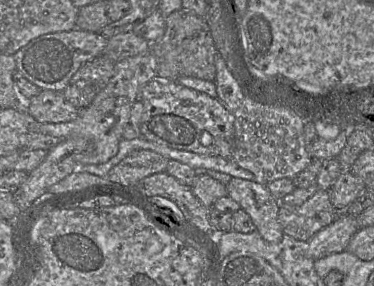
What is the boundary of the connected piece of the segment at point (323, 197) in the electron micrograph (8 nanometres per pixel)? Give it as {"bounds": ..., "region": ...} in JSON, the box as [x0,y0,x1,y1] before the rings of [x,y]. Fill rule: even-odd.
{"bounds":[278,189,338,242],"region":[[[319,189],[300,206],[280,203],[278,221],[284,234],[308,242],[317,232],[331,224],[338,214],[331,203],[329,190]]]}

